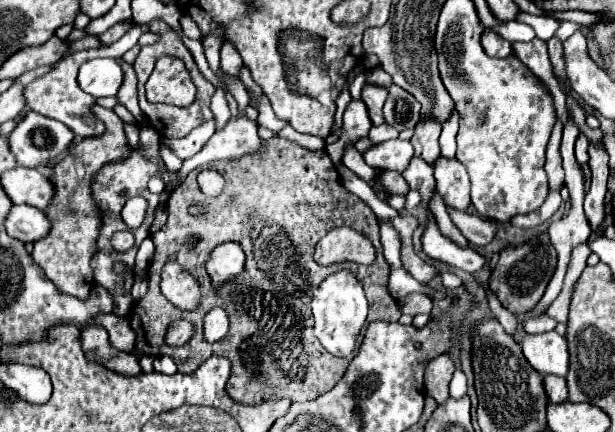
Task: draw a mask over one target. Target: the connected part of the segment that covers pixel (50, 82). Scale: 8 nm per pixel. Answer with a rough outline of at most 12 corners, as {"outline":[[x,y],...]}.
{"outline":[[148,25],[106,49],[76,51],[24,87],[26,107],[78,137],[104,133],[76,81],[80,63],[122,57]]}

